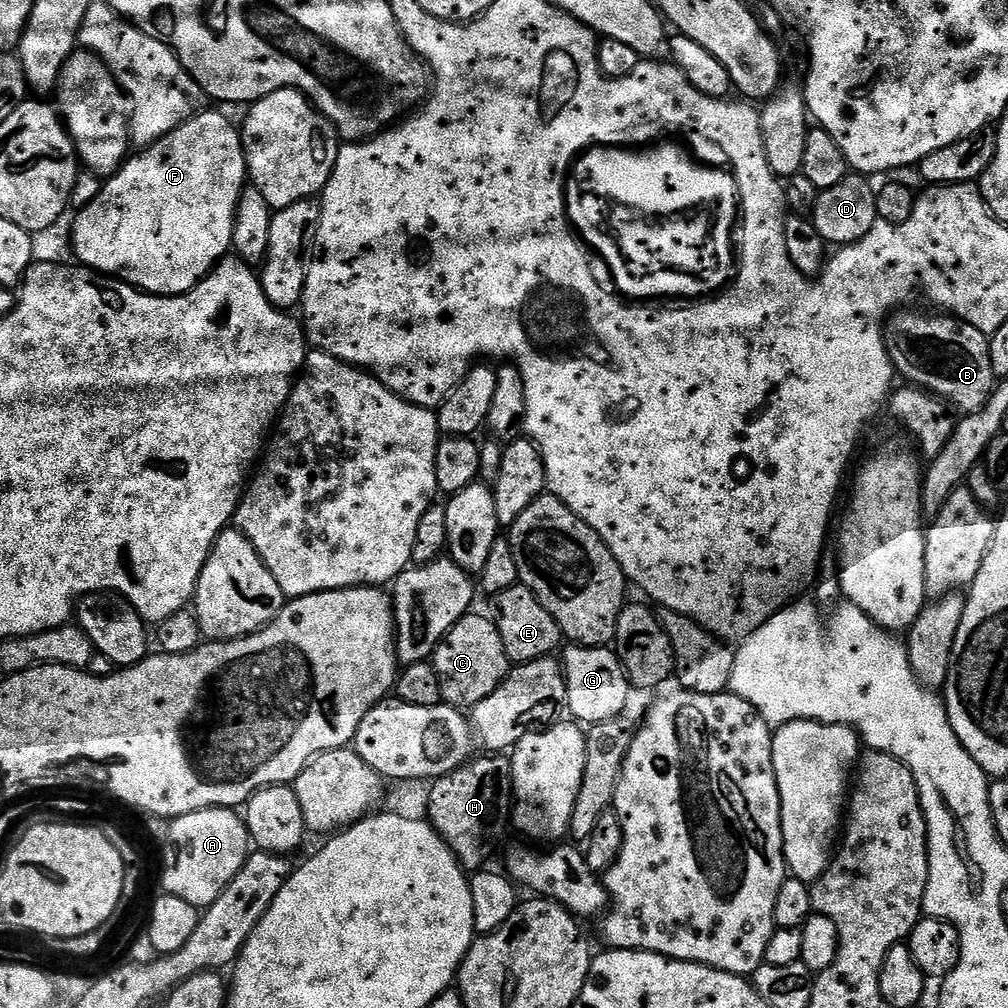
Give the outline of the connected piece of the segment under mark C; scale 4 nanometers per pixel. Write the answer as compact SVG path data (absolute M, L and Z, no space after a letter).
M469 614L462 617L437 644L430 663L440 679L443 703L461 710L471 709L472 705L494 694L510 671L510 661L502 646L502 638L487 615Z

